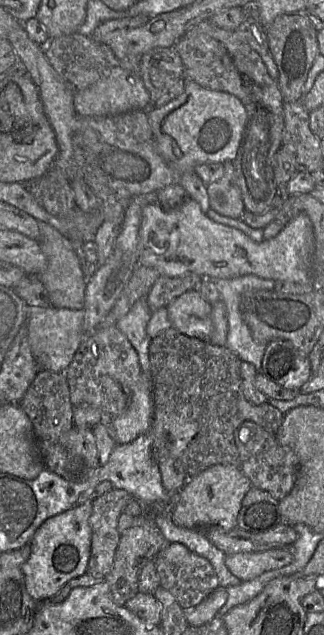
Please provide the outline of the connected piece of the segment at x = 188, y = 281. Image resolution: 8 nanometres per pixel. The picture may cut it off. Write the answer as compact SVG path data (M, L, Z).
M186 272L176 277L160 275L146 296L150 310L166 307L176 297L194 289L202 279L202 276L193 272Z

